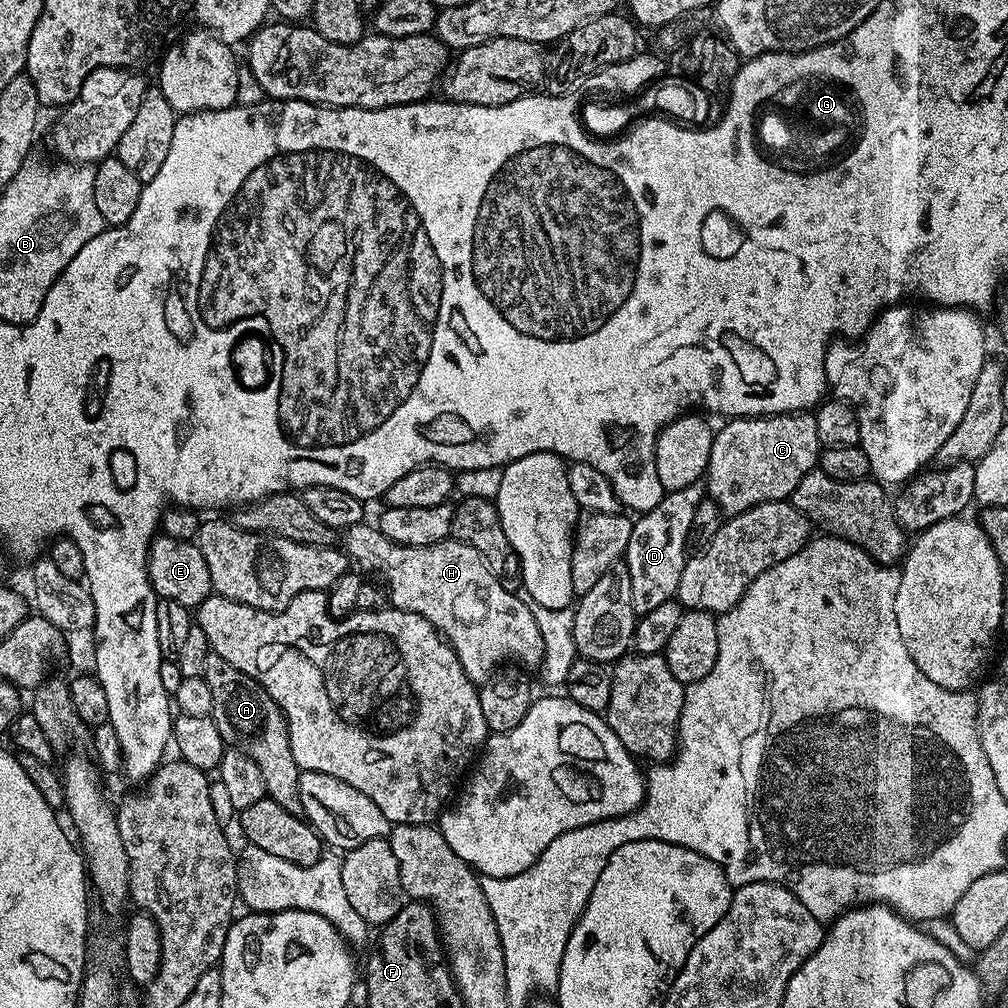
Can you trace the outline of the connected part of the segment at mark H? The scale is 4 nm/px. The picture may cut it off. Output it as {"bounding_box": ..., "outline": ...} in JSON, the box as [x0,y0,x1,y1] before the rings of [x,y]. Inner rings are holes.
{"bounding_box":[342,522,546,684],"outline":[[[365,522],[343,529],[342,548],[355,563],[369,564],[384,575],[391,607],[418,614],[436,627],[458,654],[458,662],[473,684],[485,684],[501,666],[541,667],[546,632],[536,621],[537,613],[504,588],[508,587],[505,581],[488,569],[474,546],[447,538],[434,545],[407,548],[386,538],[375,523]]]}

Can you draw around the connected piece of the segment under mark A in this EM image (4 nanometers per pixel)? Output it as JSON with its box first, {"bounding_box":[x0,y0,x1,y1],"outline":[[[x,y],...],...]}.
{"bounding_box":[203,655,301,813],"outline":[[[208,655],[203,677],[214,694],[211,718],[218,726],[218,734],[222,734],[225,745],[239,748],[254,758],[254,762],[258,762],[258,770],[262,770],[262,782],[266,782],[267,799],[278,802],[278,806],[287,812],[299,813],[298,778],[301,771],[294,762],[294,754],[290,754],[288,719],[284,711],[272,701],[270,694],[266,694],[257,680],[242,674],[220,656]]]}

